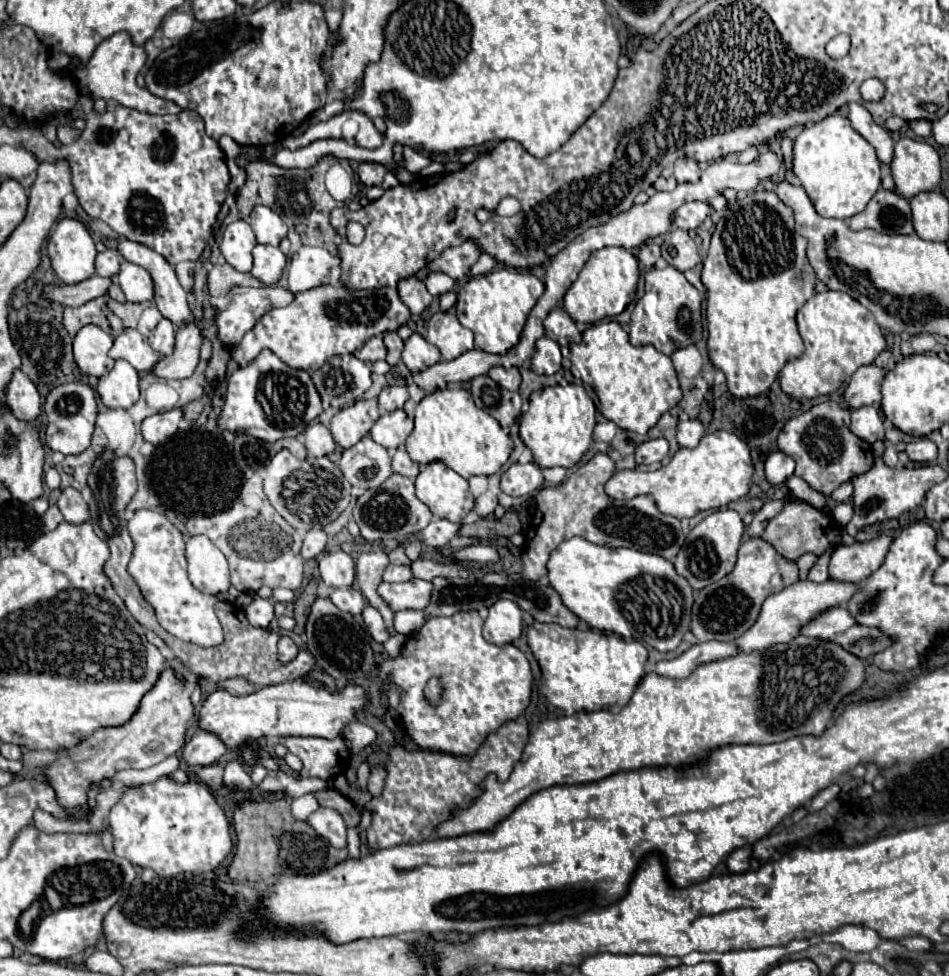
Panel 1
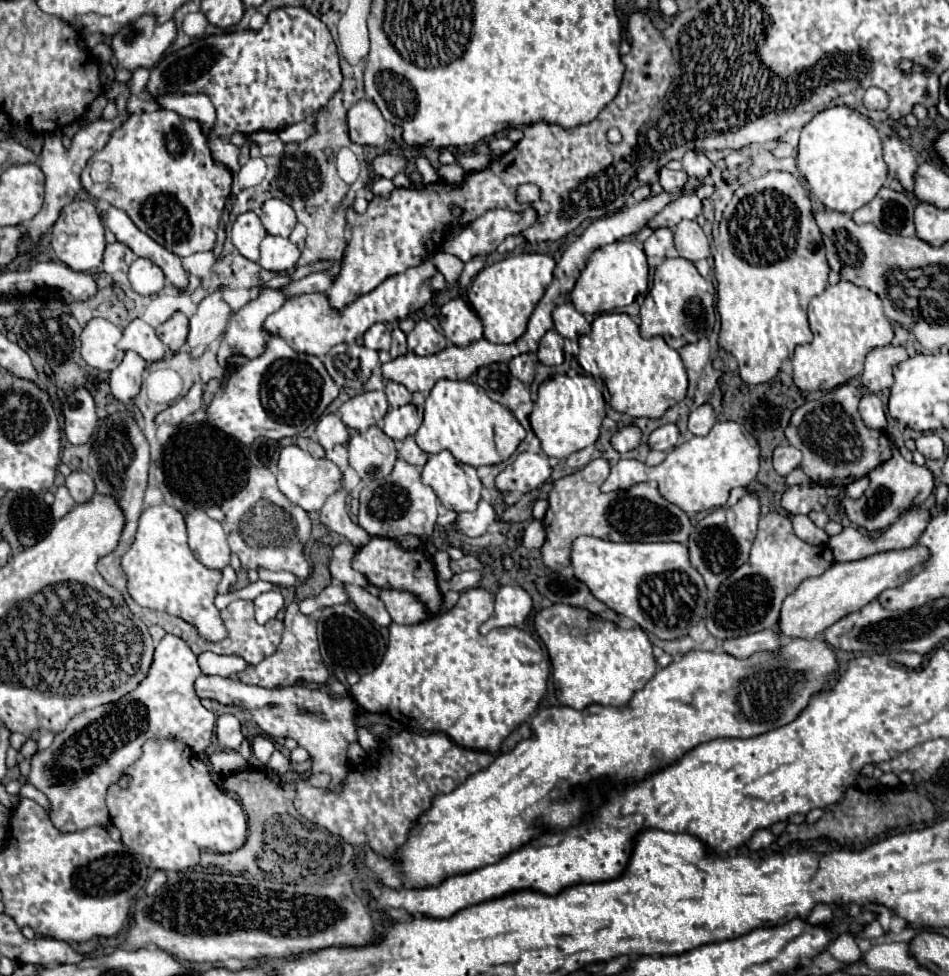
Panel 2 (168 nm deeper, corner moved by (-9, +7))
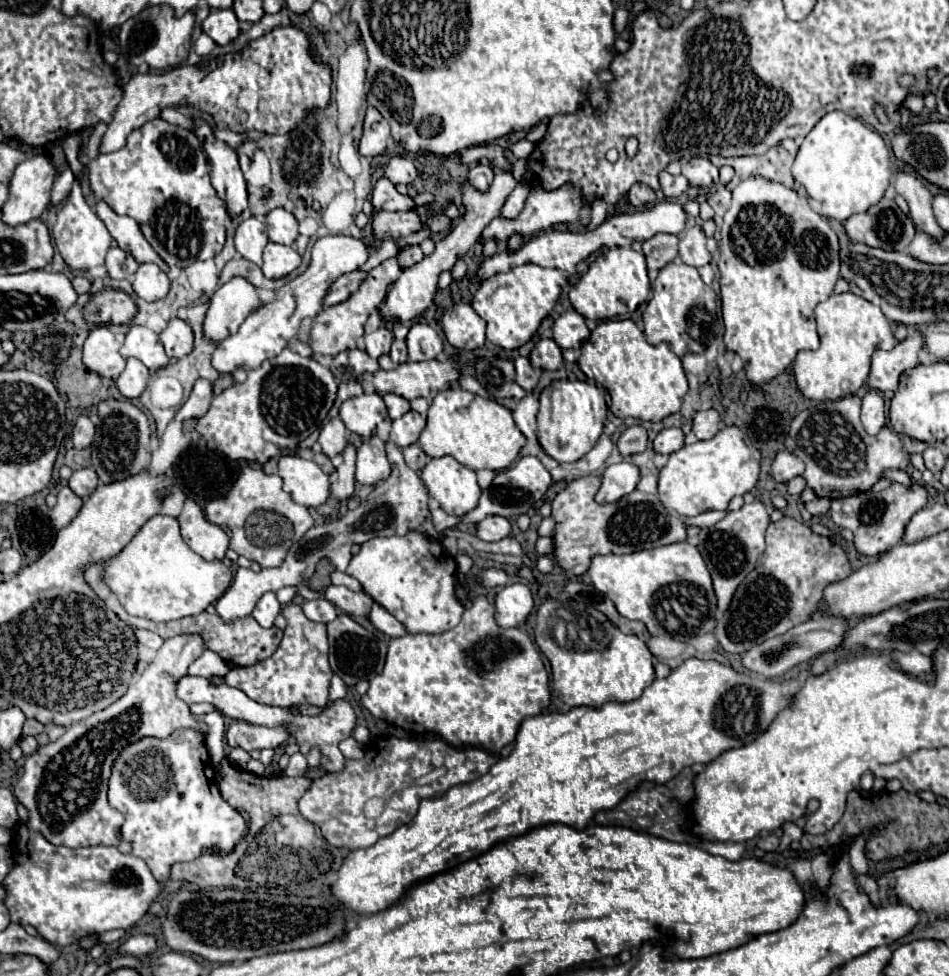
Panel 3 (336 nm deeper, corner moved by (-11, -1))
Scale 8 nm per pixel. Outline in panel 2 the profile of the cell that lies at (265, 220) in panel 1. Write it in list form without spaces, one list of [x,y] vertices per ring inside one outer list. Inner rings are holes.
[[[268,199],[262,205],[260,219],[262,219],[268,235],[288,237],[296,225],[294,209],[288,203],[282,203],[282,199]]]

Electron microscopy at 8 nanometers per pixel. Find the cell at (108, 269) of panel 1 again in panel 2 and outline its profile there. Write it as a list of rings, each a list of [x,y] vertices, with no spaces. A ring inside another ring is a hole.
[[[116,241],[112,245],[106,245],[102,269],[106,273],[110,273],[110,275],[114,275],[114,273],[126,273],[130,269],[134,259],[136,259],[136,255],[132,253],[132,249],[128,249],[126,245]]]

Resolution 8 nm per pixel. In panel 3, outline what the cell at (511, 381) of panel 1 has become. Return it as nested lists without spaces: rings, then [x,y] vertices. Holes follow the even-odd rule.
[[[518,357],[518,359],[514,361],[514,365],[516,365],[516,383],[518,383],[524,391],[530,393],[530,391],[536,387],[542,371],[540,371],[540,369],[534,369],[526,357]]]

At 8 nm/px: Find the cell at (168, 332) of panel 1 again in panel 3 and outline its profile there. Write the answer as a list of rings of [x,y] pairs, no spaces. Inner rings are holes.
[[[172,319],[168,327],[160,333],[160,341],[164,343],[166,355],[170,359],[180,359],[194,349],[192,327],[182,319]]]

